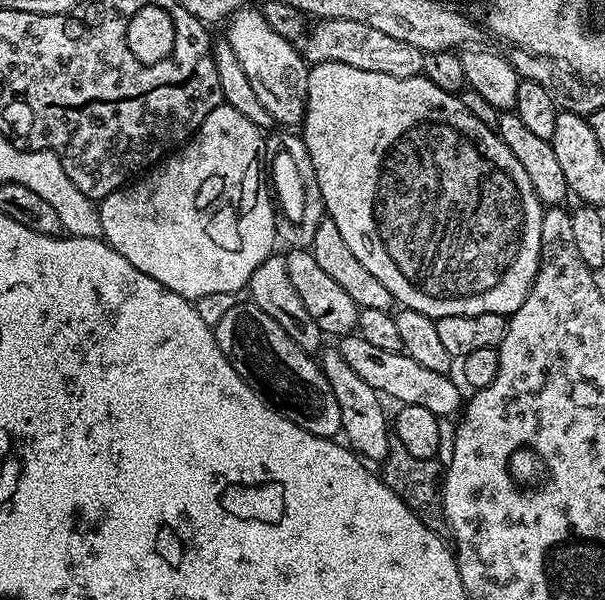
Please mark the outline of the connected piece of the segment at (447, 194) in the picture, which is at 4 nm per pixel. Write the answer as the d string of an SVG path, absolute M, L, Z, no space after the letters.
M313 63L308 72L308 96L306 97L302 130L304 130L302 140L305 143L307 158L313 161L316 184L318 189L322 189L322 201L327 218L332 219L334 225L338 225L338 230L341 231L346 245L350 245L354 257L358 257L358 261L362 261L362 265L366 265L366 269L370 269L370 273L374 273L374 277L378 277L378 281L382 281L382 285L386 285L386 289L390 289L393 300L401 308L409 307L418 313L430 316L434 320L442 317L454 317L455 315L477 315L478 313L498 313L510 317L520 308L522 301L526 301L540 268L542 217L546 207L534 193L534 185L530 185L530 177L526 174L526 169L522 169L522 161L518 161L518 157L514 157L514 153L510 153L510 148L506 146L506 141L502 141L499 130L482 125L482 121L478 121L478 117L474 117L474 113L470 113L470 109L466 109L466 105L462 105L459 94L446 89L438 89L438 85L434 85L434 81L424 78L423 74L414 77L386 77L386 73L370 73L366 69L354 69L354 65L346 65L345 63Z

